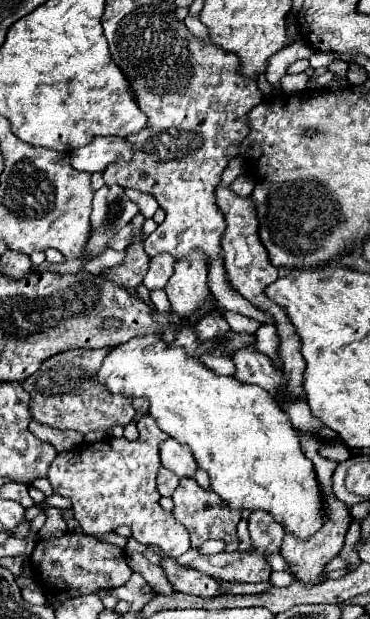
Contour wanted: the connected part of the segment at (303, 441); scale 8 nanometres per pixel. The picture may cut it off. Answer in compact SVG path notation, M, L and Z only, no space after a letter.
M298 433L300 437L300 445L302 445L302 451L304 455L314 463L314 471L316 471L316 477L318 477L318 485L322 487L322 505L324 505L324 515L326 515L326 521L322 525L322 529L318 529L318 533L314 533L314 537L308 537L306 541L298 541L298 537L294 537L292 533L286 533L284 535L284 541L282 541L282 557L292 565L292 573L304 581L304 583L318 583L322 581L322 571L324 571L324 565L338 555L338 551L342 549L344 545L344 535L352 523L352 515L348 511L348 507L338 501L338 497L332 493L332 475L334 475L334 469L336 469L336 461L332 459L326 459L318 453L318 437L306 437L306 433Z

